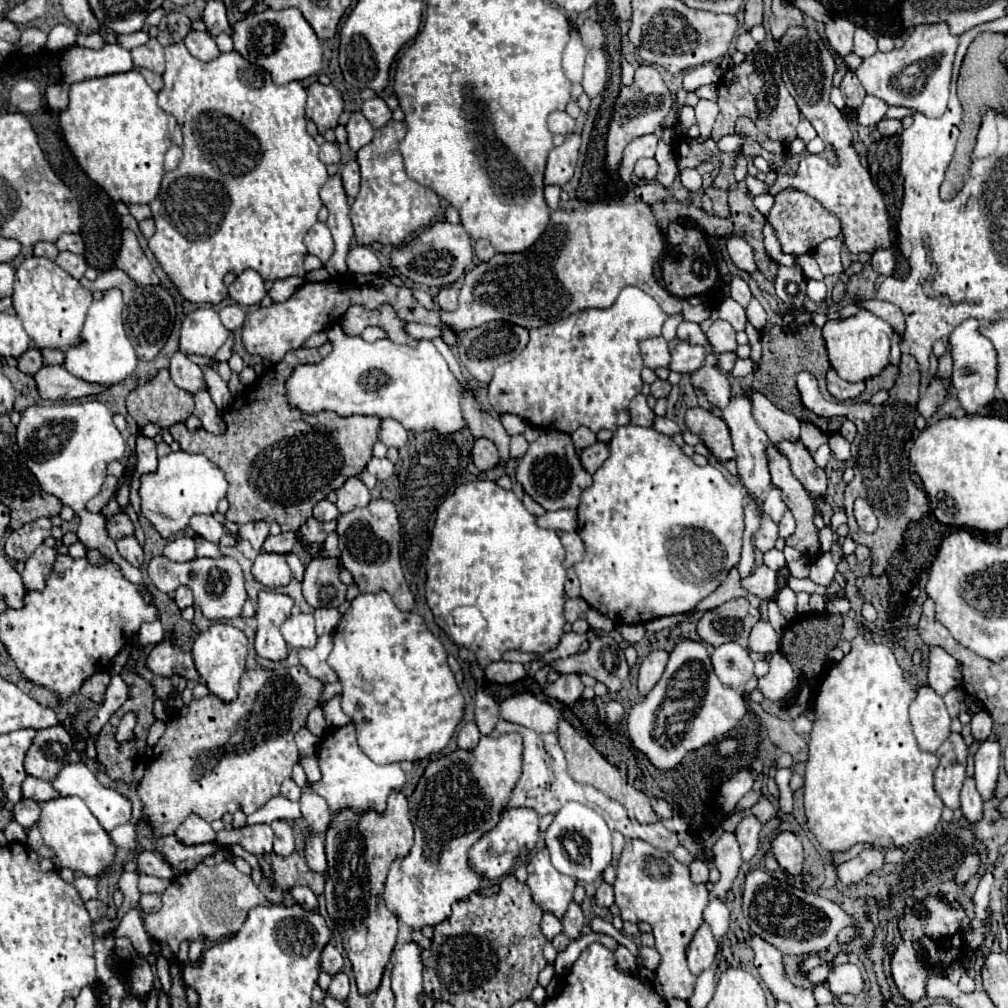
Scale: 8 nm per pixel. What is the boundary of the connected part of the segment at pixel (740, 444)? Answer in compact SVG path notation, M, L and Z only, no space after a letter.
M735 396L729 406L723 410L723 420L727 422L731 436L733 436L733 448L737 452L737 472L739 478L747 490L749 496L755 498L757 506L761 506L759 496L769 490L773 486L771 482L771 474L769 474L769 460L767 460L767 448L771 446L771 440L767 438L767 434L757 426L753 414L751 414L751 400L747 396Z

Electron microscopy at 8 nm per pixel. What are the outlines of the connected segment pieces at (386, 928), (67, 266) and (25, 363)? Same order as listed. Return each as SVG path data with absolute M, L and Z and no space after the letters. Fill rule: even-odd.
M401 790L389 794L385 812L353 812L351 808L333 812L331 824L325 832L327 912L331 922L337 922L337 930L353 964L361 994L371 994L379 986L395 946L397 918L383 902L383 888L391 862L399 856L405 856L411 846L413 826L409 820L409 802Z
M59 252L59 256L57 256L57 260L55 260L63 270L67 270L73 278L83 278L83 274L85 274L85 268L87 268L87 264L85 264L85 258L83 256L77 256L77 254L73 254L73 252Z
M29 348L17 362L19 362L19 370L21 370L21 372L33 376L33 374L43 366L41 350L39 350L39 348Z

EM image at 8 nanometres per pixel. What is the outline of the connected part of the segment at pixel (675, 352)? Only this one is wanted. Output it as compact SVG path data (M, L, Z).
M679 342L671 350L671 362L669 370L679 372L679 374L691 374L693 370L701 368L705 360L705 348L703 346L693 346L687 342Z

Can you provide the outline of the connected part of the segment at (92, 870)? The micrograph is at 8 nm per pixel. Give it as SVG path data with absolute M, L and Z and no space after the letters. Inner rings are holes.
M61 796L43 802L41 808L41 818L27 836L27 846L33 848L41 858L51 858L55 868L81 870L85 876L101 876L105 868L113 864L117 846L111 842L111 836L103 830L103 826L97 822L81 798Z

